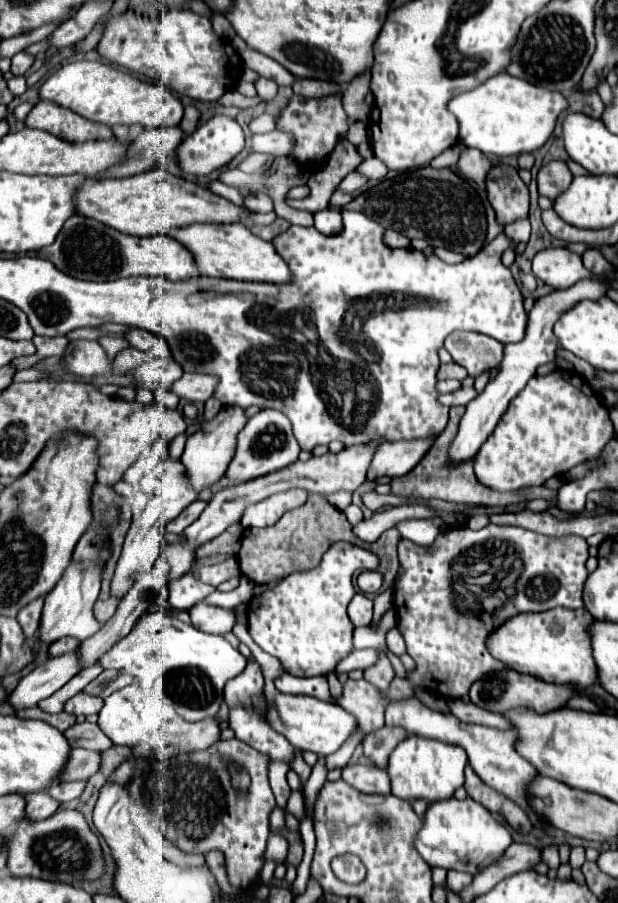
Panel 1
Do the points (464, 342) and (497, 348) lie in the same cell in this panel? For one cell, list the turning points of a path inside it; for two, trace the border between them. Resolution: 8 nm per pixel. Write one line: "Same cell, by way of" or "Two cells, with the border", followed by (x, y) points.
Same cell, by way of (481, 340)

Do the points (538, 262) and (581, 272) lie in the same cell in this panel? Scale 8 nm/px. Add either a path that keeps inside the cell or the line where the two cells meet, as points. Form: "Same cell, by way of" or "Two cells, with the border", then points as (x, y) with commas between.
Same cell, by way of (552, 266)

